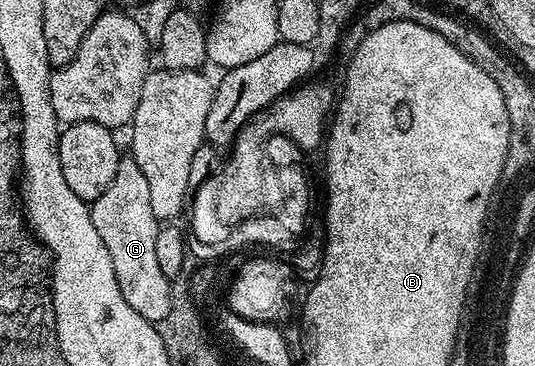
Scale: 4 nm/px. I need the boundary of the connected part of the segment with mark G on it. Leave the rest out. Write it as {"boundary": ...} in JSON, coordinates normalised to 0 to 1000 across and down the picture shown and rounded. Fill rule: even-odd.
{"boundary":[[[245,426],[226,429],[221,470],[206,492],[206,514],[168,557],[176,623],[206,689],[206,713],[213,719],[213,754],[236,831],[258,852],[273,877],[286,885],[305,883],[321,839],[321,762],[303,746],[293,708],[293,648],[303,609],[288,590],[280,568],[280,514],[273,505],[273,481],[258,459]]]}

